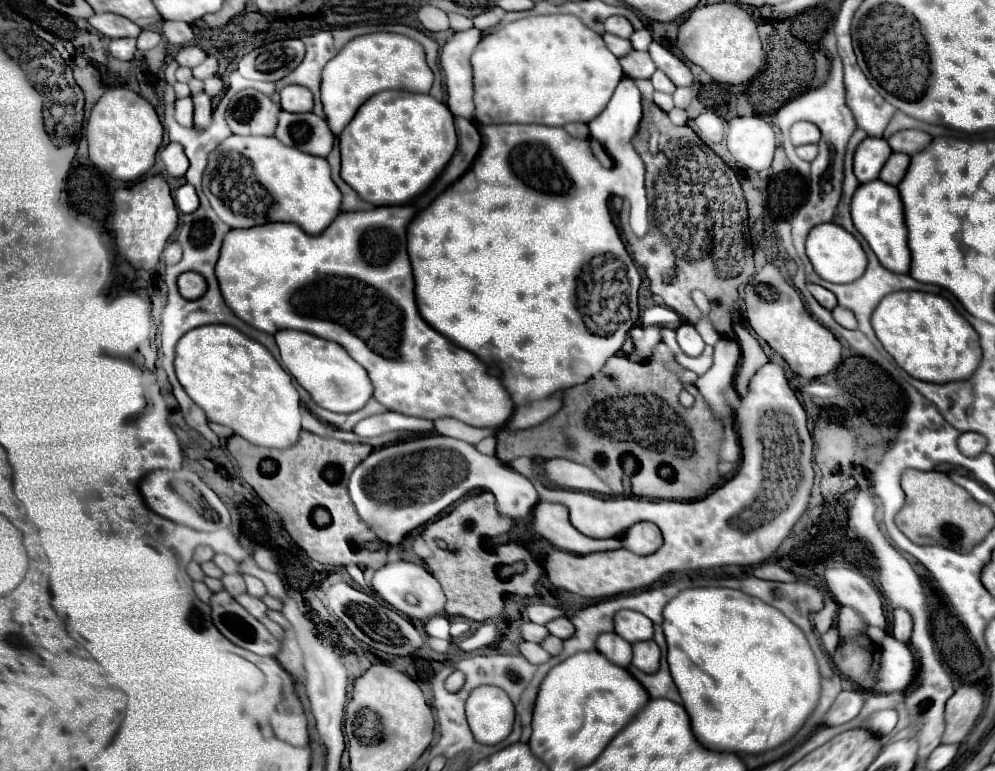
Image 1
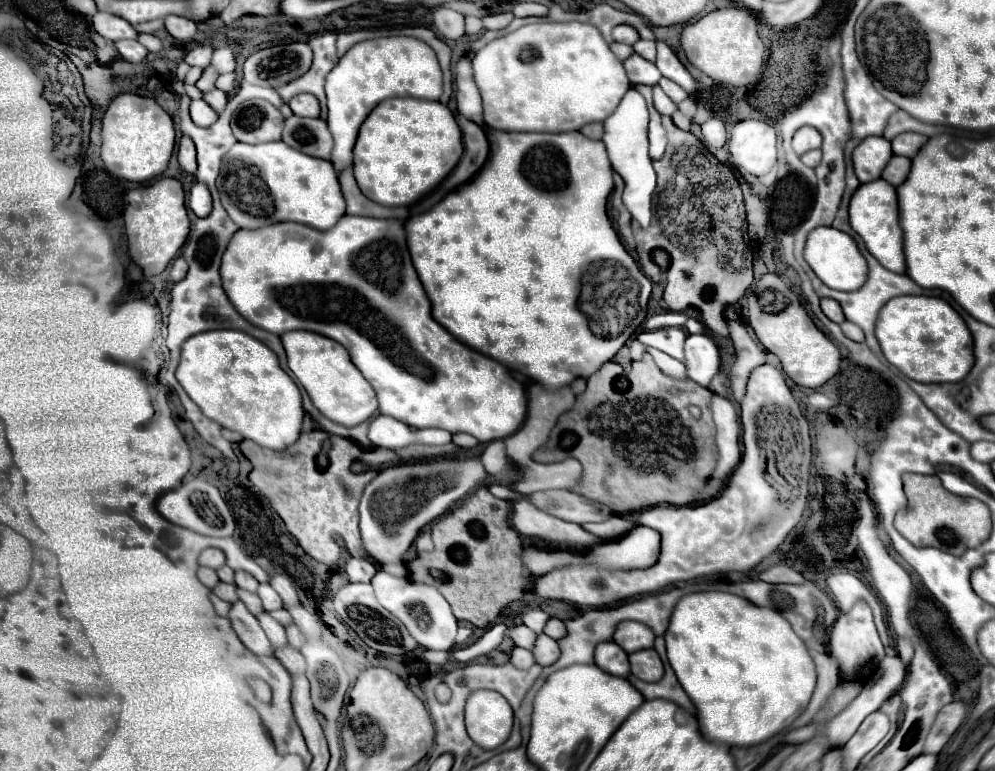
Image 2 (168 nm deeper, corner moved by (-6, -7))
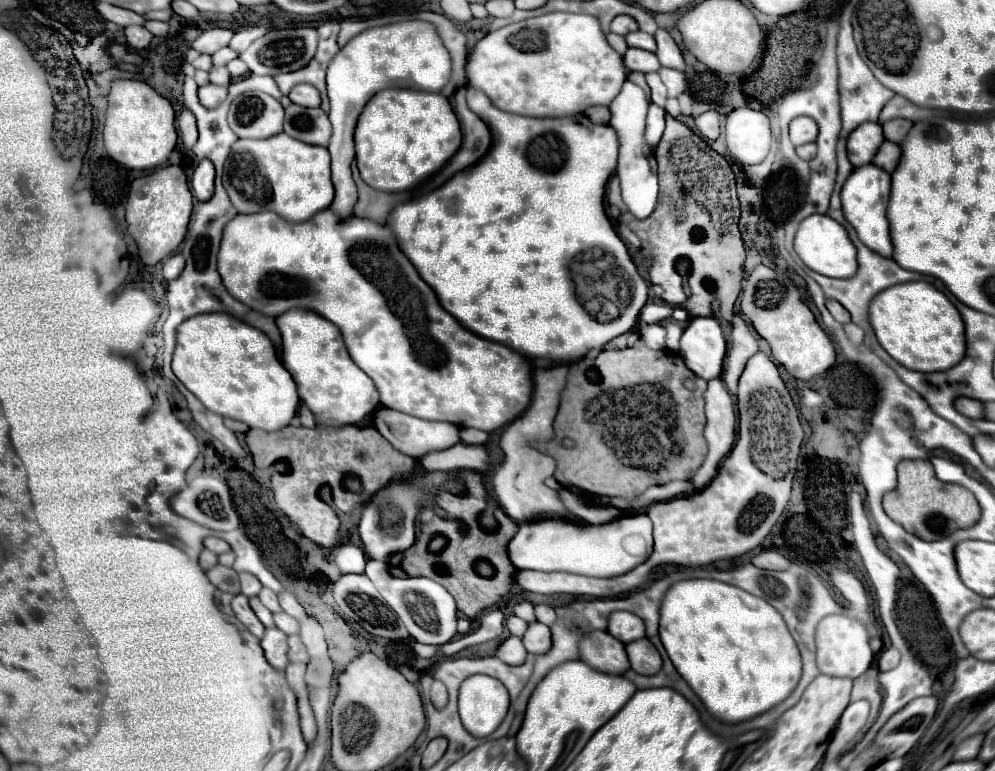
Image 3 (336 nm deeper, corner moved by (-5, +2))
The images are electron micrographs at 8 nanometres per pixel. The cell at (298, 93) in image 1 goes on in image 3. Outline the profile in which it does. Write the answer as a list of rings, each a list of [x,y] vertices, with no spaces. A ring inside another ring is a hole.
[[[298,84],[290,90],[288,98],[298,104],[298,106],[306,106],[306,108],[318,108],[320,106],[320,92],[310,86],[310,84]]]

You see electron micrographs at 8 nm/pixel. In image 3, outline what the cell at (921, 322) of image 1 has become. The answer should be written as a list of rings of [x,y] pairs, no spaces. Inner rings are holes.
[[[906,282],[882,290],[870,304],[870,324],[882,348],[910,370],[950,370],[966,354],[966,336],[960,312],[940,290],[926,282]]]

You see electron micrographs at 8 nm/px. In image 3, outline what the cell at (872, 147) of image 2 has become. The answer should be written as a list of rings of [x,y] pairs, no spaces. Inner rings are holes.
[[[866,122],[860,124],[850,136],[848,136],[848,158],[850,162],[860,168],[872,162],[874,152],[878,152],[878,148],[884,142],[884,132],[880,124],[874,122]]]

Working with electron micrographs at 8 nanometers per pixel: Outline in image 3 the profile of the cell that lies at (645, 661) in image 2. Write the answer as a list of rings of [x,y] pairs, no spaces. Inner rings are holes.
[[[642,638],[642,640],[636,640],[636,642],[626,644],[626,652],[628,652],[628,658],[630,658],[632,668],[638,674],[652,676],[652,674],[660,672],[662,658],[660,658],[656,646],[648,638]]]

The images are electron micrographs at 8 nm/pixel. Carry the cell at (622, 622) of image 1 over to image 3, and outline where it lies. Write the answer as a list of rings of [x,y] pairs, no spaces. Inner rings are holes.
[[[612,612],[608,620],[608,632],[622,640],[624,644],[640,640],[646,636],[646,626],[642,624],[642,618],[634,616],[632,612]]]

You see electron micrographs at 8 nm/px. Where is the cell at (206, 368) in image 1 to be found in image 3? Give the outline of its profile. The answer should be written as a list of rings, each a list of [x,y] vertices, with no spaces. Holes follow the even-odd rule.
[[[222,312],[198,314],[182,322],[178,326],[172,372],[210,412],[216,412],[224,418],[240,420],[250,428],[260,428],[264,432],[278,432],[286,428],[290,420],[296,416],[300,404],[296,382],[292,380],[290,372],[280,364],[270,338],[258,328],[248,326],[246,322],[230,314],[222,314]]]

